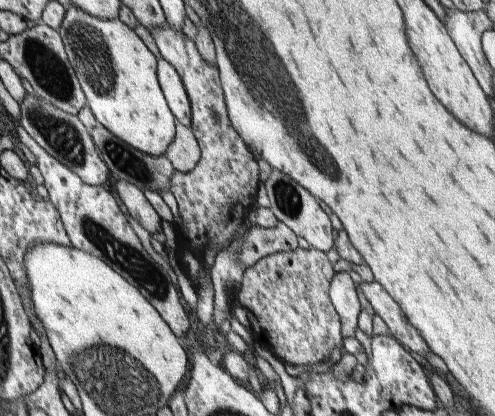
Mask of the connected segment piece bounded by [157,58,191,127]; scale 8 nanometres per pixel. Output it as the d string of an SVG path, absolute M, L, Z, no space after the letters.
M163 58L157 59L157 77L163 93L178 123L191 126L191 102L183 85L181 76Z

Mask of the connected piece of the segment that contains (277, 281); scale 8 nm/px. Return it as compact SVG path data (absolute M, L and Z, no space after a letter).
M314 247L272 253L248 267L237 302L247 312L254 342L292 366L326 362L334 348L343 349L340 315L329 295L335 274L326 253Z

